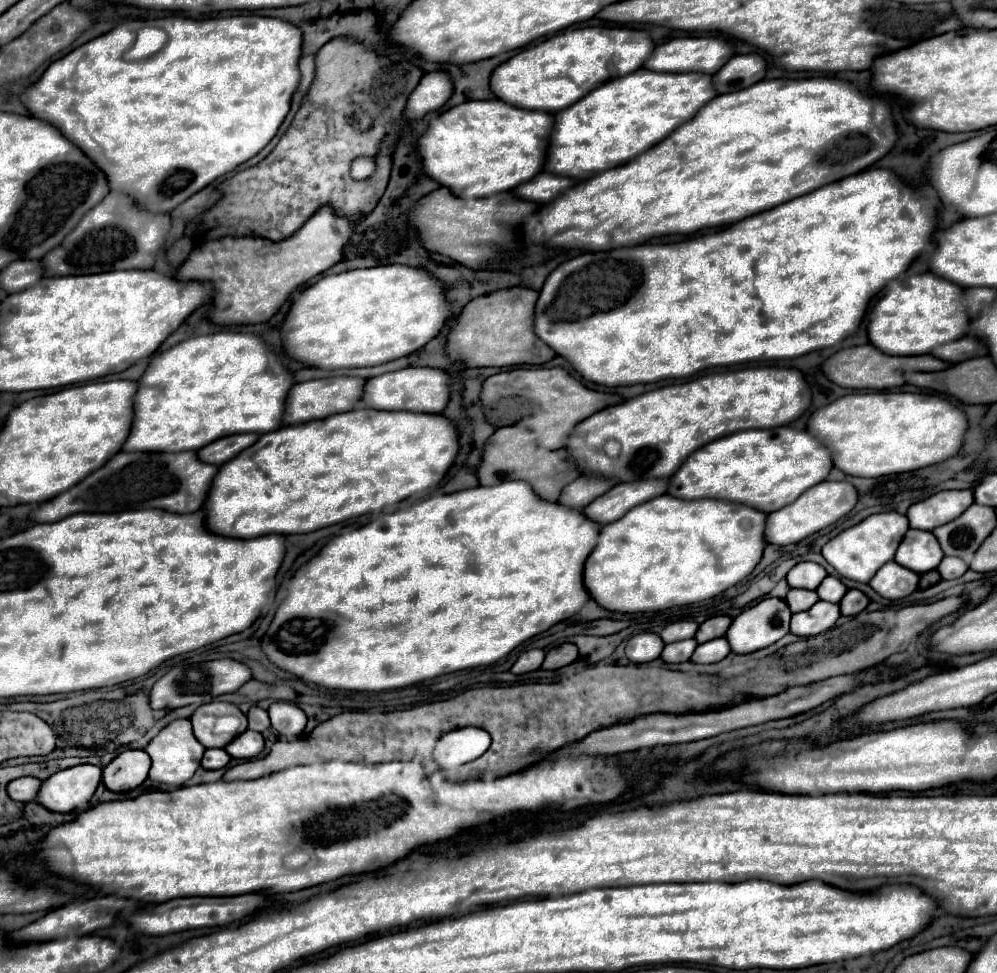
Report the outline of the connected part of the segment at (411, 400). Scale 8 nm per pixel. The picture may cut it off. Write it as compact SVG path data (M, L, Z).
M403 368L397 372L381 374L369 378L363 386L363 396L359 400L361 406L387 410L387 412L425 412L425 414L439 414L447 400L449 400L449 386L447 374L443 370L433 368Z

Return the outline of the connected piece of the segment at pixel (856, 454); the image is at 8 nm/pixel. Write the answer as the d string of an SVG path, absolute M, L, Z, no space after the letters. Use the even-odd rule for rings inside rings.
M911 392L847 394L827 406L817 408L807 420L807 432L813 432L813 436L831 452L833 466L849 476L861 476L861 478L911 472L943 462L957 454L965 430L967 430L967 418L945 398L937 394L911 394Z

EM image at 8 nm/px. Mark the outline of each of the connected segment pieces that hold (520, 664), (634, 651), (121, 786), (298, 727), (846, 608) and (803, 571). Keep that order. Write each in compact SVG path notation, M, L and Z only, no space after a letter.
M527 650L523 652L517 662L511 666L511 672L513 674L527 674L527 672L533 672L533 670L539 670L541 664L543 664L543 658L545 658L545 652L543 650Z
M643 632L643 634L633 636L633 638L627 642L625 654L627 654L627 658L629 658L631 662L643 664L643 662L651 662L651 660L659 658L663 646L665 646L665 644L659 640L657 634Z
M125 750L103 768L103 782L111 792L137 788L149 774L151 758L143 750Z
M273 702L269 706L271 726L285 736L299 736L307 724L305 712L293 702Z
M847 590L847 594L839 602L839 608L843 616L855 616L861 610L865 610L867 604L869 604L869 598L861 590Z
M799 562L789 570L785 580L791 588L815 590L825 576L827 576L827 572L825 572L823 566L819 566L815 562Z

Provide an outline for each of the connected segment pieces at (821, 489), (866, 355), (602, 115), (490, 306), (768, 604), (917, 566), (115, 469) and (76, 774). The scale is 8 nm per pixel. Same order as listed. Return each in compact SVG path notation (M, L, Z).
M821 482L813 488L809 488L807 492L803 492L793 504L789 504L789 506L777 510L777 512L767 514L765 542L767 544L777 544L777 546L797 544L803 538L807 538L809 534L831 526L841 516L851 512L855 502L857 502L857 492L849 482Z
M865 344L865 346L853 346L853 348L845 348L839 350L837 354L833 354L831 358L827 358L821 366L823 374L835 382L837 386L843 388L853 388L853 390L885 390L885 388L895 388L901 386L903 374L905 372L935 372L935 370L943 370L947 368L947 362L941 362L929 354L925 356L887 356L883 352L879 352L875 346Z
M639 68L629 76L609 80L595 88L593 92L589 92L579 102L575 102L573 106L553 114L553 130L549 134L549 148L543 172L569 176L573 180L585 180L607 168L621 166L639 156L641 152L653 148L653 144L659 144L665 136L669 136L669 132L673 132L685 120L691 120L701 106L713 100L713 96L717 96L717 92L713 88L709 74L671 74Z
M505 288L471 300L457 316L451 332L447 336L445 354L463 364L465 368L483 368L483 366L539 366L555 358L555 352L549 350L533 332L533 306L539 292L531 288Z
M763 598L759 604L743 610L733 624L729 626L725 638L735 654L749 654L761 648L767 648L775 644L779 638L783 638L789 632L789 620L791 620L791 610L785 600L781 598Z
M907 530L905 538L901 540L895 562L917 572L929 572L935 570L937 564L943 560L941 546L937 544L937 538L931 532L925 530Z
M119 452L109 458L105 466L89 474L81 484L73 486L69 492L55 496L31 510L31 522L57 522L77 512L121 512L121 510L141 510L141 508L161 508L175 514L191 514L201 510L205 502L205 492L209 492L209 480L217 474L217 466L205 464L195 452Z
M91 764L59 770L41 782L35 802L51 812L71 812L91 800L101 780L101 768Z

